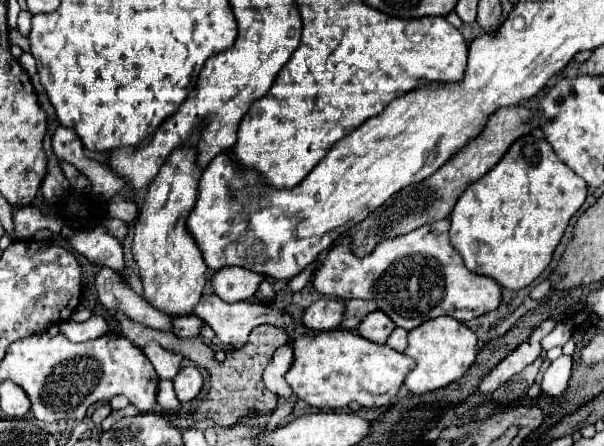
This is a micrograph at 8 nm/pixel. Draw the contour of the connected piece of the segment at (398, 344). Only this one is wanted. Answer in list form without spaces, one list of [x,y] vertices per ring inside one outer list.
[[[395,327],[395,329],[393,329],[393,333],[391,333],[391,335],[389,335],[389,339],[387,339],[387,345],[389,345],[391,349],[395,349],[395,351],[403,353],[403,351],[405,351],[405,347],[407,347],[407,331],[405,331],[405,329]]]

